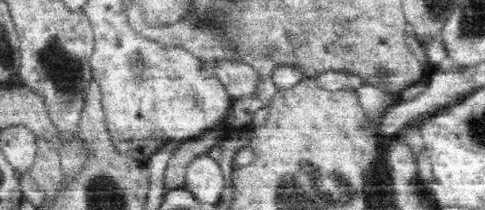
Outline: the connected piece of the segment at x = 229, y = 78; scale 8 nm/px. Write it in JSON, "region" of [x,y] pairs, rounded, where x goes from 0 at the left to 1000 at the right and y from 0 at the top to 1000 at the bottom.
{"region":[[[462,290],[443,329],[478,476],[534,448],[540,371],[513,305]]]}

